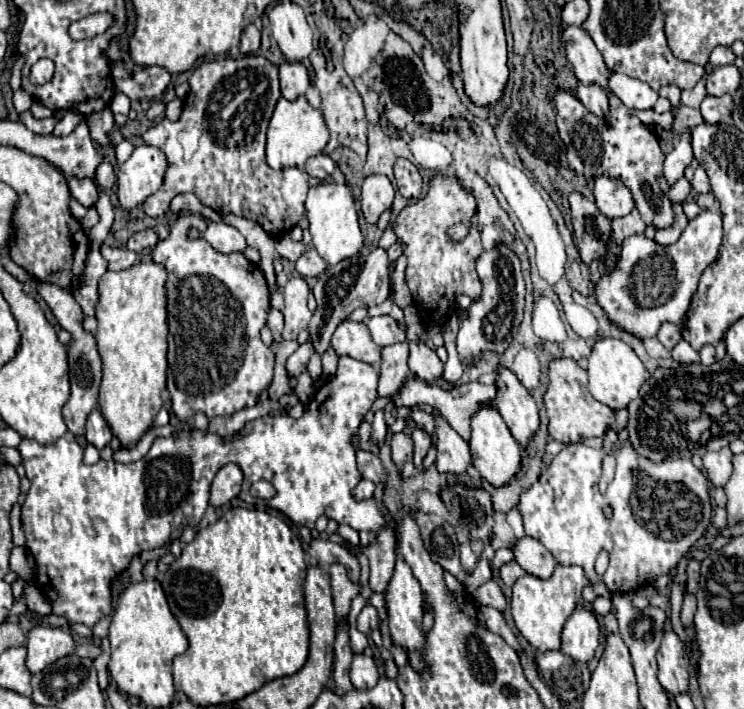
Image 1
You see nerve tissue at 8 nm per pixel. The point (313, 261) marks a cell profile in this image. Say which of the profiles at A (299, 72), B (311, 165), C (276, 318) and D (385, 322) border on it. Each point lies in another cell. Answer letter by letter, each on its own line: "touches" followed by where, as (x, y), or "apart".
A: apart
B: apart
C: apart
D: apart

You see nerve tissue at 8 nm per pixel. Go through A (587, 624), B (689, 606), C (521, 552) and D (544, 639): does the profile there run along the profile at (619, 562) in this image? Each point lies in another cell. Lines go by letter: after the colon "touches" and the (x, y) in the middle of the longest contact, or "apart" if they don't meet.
A: apart
B: apart
C: touches (543, 546)
D: touches (587, 577)

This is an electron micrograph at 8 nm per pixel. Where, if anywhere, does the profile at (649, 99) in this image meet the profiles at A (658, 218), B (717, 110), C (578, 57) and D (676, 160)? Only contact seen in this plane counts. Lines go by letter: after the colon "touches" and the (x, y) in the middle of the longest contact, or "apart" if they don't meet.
A: touches (621, 101)
B: apart
C: touches (608, 82)
D: apart

